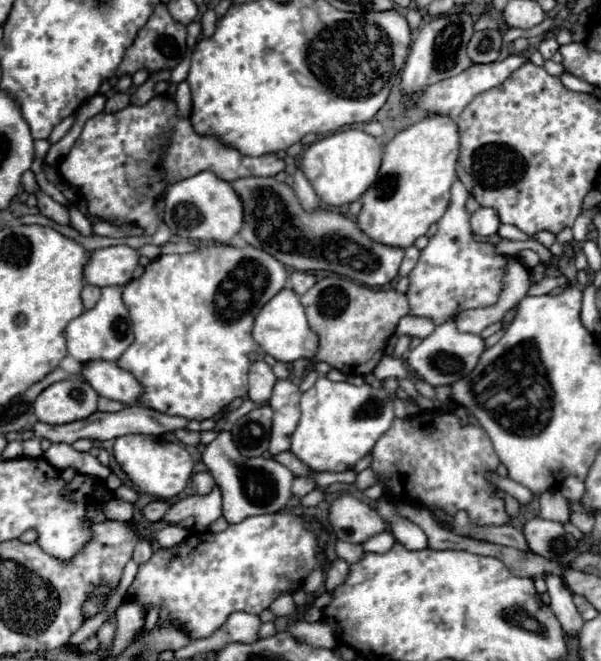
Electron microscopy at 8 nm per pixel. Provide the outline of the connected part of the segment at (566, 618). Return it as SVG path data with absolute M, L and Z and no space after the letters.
M547 573L545 583L547 583L547 593L551 597L551 605L549 605L551 611L555 613L555 617L563 625L565 633L577 635L583 625L583 619L579 617L579 611L573 603L573 593L567 589L567 585L563 583L563 579L559 575Z

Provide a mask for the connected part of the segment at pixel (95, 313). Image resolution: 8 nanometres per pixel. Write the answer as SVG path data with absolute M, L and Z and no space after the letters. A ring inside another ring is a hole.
M117 285L103 287L97 305L67 325L67 351L79 363L93 359L117 361L131 343L133 343L133 325L129 319L129 311L123 303L123 289Z

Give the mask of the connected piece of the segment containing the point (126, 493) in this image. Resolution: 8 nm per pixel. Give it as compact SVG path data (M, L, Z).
M121 485L119 489L115 489L115 497L117 497L117 499L123 499L123 501L129 501L129 503L135 503L135 501L141 497L141 493L135 491L133 487Z

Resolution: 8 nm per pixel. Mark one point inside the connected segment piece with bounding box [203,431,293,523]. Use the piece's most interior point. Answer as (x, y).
(254, 486)

